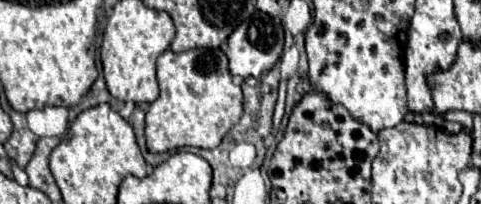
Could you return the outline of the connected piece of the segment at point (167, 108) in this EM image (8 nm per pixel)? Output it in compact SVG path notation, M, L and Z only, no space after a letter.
M195 48L179 54L165 50L157 58L157 80L161 94L151 102L145 116L147 148L153 154L183 146L215 148L243 114L241 86L233 84L227 56L221 50Z

